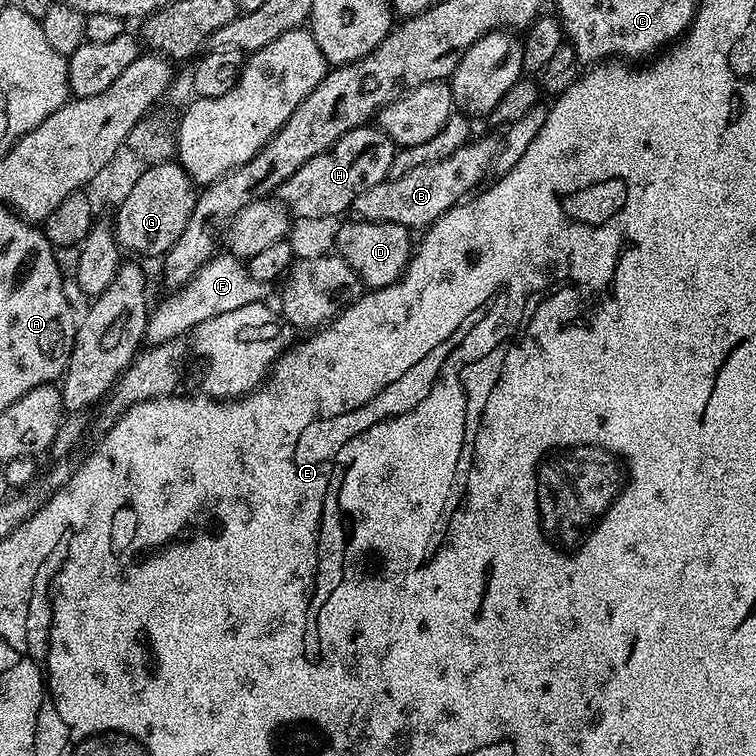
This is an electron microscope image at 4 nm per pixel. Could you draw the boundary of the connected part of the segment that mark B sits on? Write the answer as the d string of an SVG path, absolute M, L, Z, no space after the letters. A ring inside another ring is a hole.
M484 136L481 140L476 139L469 139L468 143L454 150L450 158L414 166L414 170L402 174L402 178L397 180L389 178L378 182L378 186L370 186L370 190L365 190L363 194L358 194L358 198L354 198L351 211L361 220L370 222L389 220L406 226L409 230L427 228L439 216L446 214L446 210L459 204L473 190L479 189L485 183L484 175L488 171L490 173L493 171L498 151L497 137L496 140L492 136Z

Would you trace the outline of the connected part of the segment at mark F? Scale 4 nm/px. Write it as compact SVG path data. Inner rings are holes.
M224 250L210 257L200 269L182 287L167 293L168 297L160 305L153 307L148 314L146 340L149 345L170 342L187 337L193 330L203 326L207 320L219 320L229 310L239 310L241 306L250 306L267 301L269 285L250 278L247 263L241 257Z

